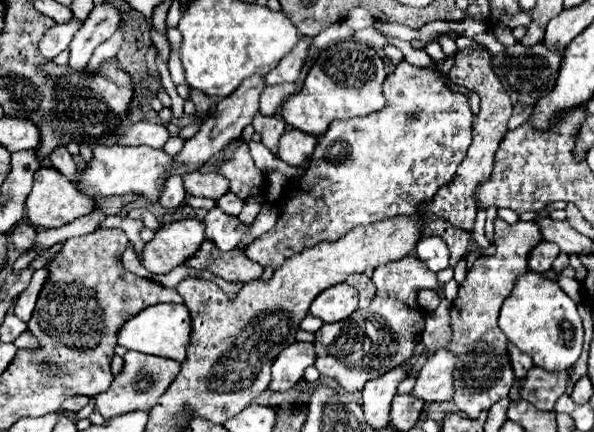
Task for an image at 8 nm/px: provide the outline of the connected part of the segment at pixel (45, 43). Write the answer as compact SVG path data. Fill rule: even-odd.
M71 17L67 23L54 25L43 35L39 43L39 51L45 53L45 57L49 59L57 57L61 51L68 48L79 27L81 27L81 21L77 21L75 17Z

